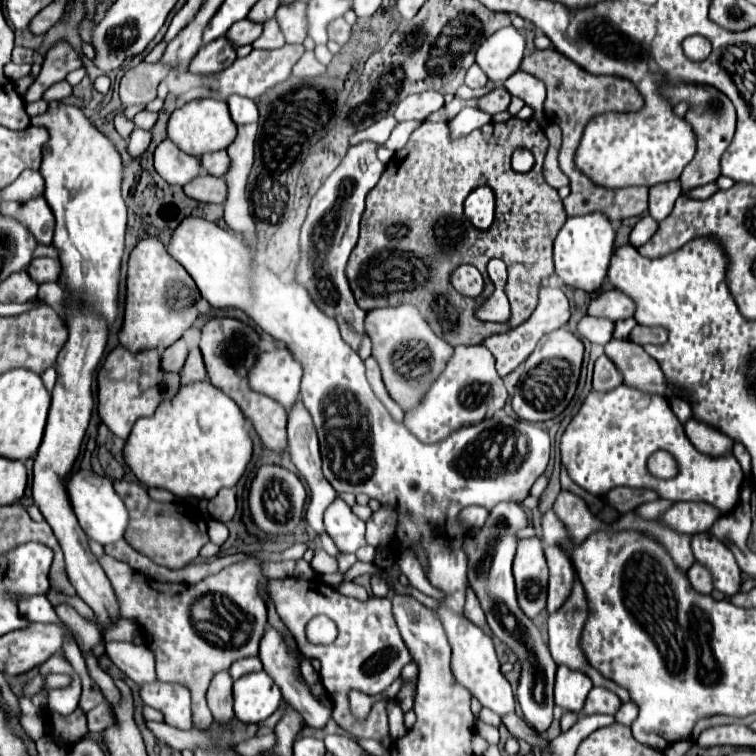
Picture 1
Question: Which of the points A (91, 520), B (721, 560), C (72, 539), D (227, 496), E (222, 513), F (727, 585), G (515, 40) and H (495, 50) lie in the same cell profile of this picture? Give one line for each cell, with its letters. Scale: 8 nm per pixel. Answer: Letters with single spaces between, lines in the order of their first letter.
A
B F
C
D E
G H

